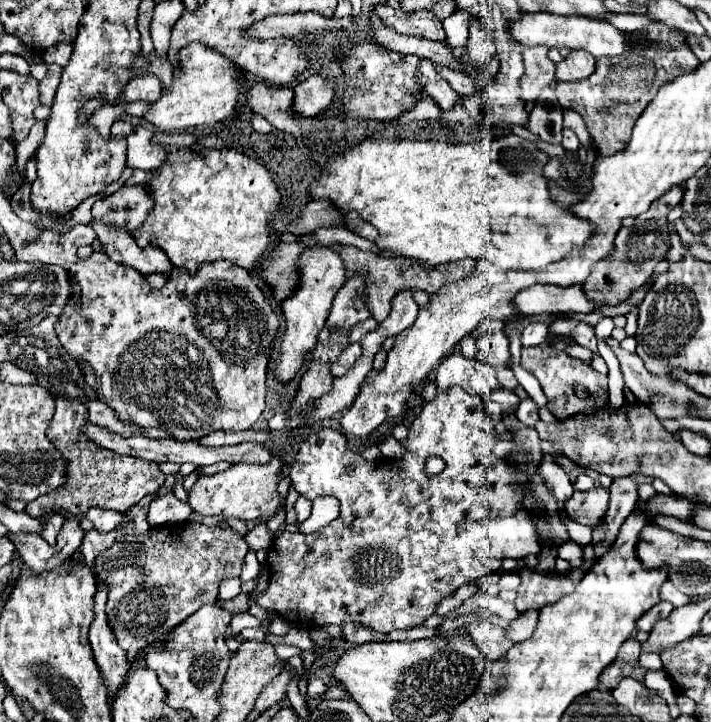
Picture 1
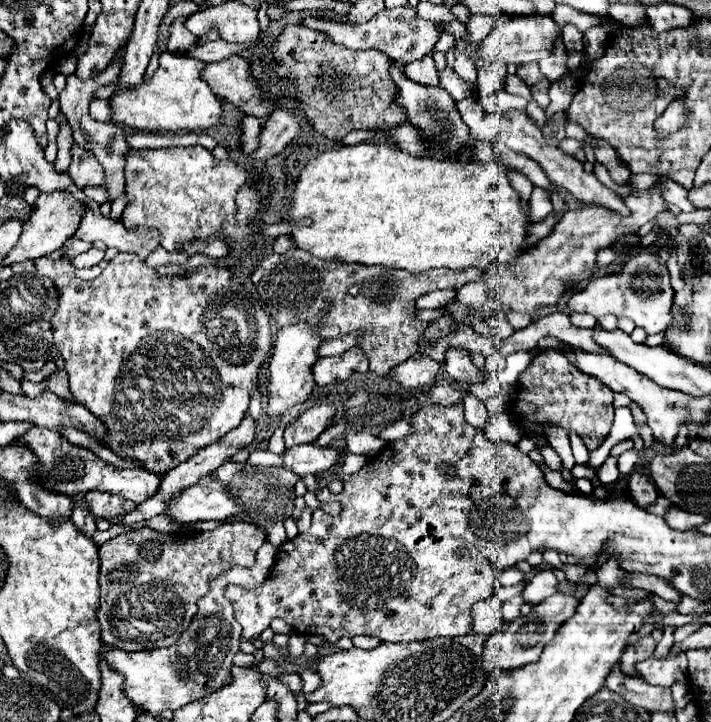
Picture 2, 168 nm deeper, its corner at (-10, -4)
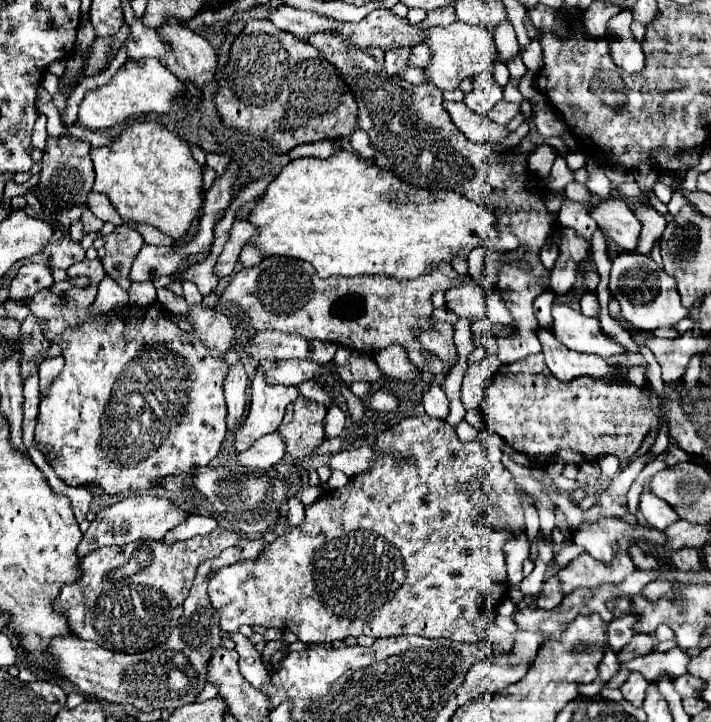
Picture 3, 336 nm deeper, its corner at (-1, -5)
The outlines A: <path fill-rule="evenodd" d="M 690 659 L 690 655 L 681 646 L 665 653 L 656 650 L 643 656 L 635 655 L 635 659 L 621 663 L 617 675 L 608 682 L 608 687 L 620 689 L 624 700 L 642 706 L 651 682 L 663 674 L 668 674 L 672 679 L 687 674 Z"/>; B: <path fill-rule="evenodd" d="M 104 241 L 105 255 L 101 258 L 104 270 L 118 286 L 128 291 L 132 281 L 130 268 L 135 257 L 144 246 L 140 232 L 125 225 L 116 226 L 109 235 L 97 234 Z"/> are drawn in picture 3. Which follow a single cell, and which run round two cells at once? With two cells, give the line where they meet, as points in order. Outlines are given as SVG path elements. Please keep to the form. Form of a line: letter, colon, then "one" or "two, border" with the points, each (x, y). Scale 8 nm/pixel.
A: two, border (650, 682), (637, 670), (632, 670), (619, 688)
B: one

